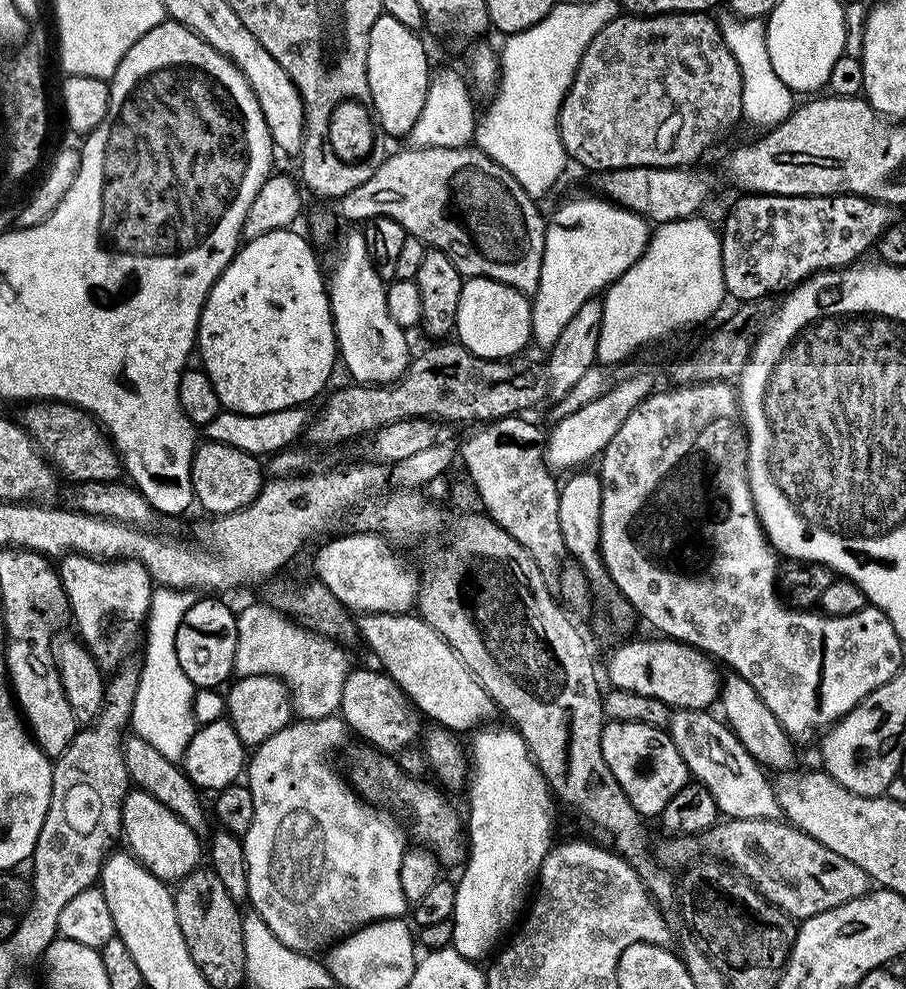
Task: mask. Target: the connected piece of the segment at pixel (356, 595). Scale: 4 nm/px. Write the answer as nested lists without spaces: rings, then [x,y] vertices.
[[[353,531],[352,536],[338,536],[328,541],[316,556],[315,575],[338,598],[344,603],[345,608],[356,614],[363,613],[409,613],[417,603],[420,593],[421,577],[419,571],[413,568],[400,556],[396,555],[393,545],[383,536],[375,532]]]

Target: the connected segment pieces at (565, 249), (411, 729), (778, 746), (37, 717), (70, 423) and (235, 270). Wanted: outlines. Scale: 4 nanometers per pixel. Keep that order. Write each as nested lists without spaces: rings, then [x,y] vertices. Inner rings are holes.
[[[593,197],[566,201],[550,216],[551,223],[545,227],[542,271],[530,302],[532,340],[542,350],[552,348],[581,306],[605,291],[648,245],[650,226],[643,217],[601,197]]]
[[[353,667],[349,671],[346,686],[342,688],[339,715],[355,735],[357,732],[364,739],[361,741],[389,754],[400,754],[420,736],[420,709],[383,670]]]
[[[735,674],[729,675],[723,681],[718,697],[719,707],[724,707],[722,711],[723,719],[726,721],[732,733],[742,742],[742,746],[746,746],[748,753],[767,769],[788,770],[793,767],[792,764],[796,760],[797,745],[791,736],[786,734],[784,727],[778,722],[778,718],[774,718],[774,714],[770,712],[770,706],[766,706],[766,702],[762,702],[762,698],[758,698],[758,694],[754,690],[754,686],[750,686],[750,682],[746,682],[741,676]]]
[[[17,658],[11,663],[11,667],[12,673],[7,677],[12,695],[23,719],[30,725],[32,739],[43,750],[45,756],[49,758],[61,756],[68,749],[69,742],[76,737],[78,723],[64,697],[59,674],[48,672],[40,663],[27,663]]]
[[[57,400],[32,402],[25,408],[24,431],[61,477],[69,476],[72,482],[112,482],[121,475],[121,457],[104,429],[84,409]]]
[[[283,230],[262,233],[260,237],[247,241],[228,263],[226,270],[209,290],[204,308],[200,311],[200,331],[198,333],[198,356],[202,371],[208,376],[216,391],[219,403],[227,411],[241,412],[242,415],[262,415],[267,412],[284,411],[290,407],[307,405],[328,384],[332,376],[332,367],[338,364],[338,345],[336,343],[336,325],[332,322],[332,301],[326,291],[326,276],[320,273],[320,264],[316,261],[317,249],[307,239],[303,240],[295,230]]]

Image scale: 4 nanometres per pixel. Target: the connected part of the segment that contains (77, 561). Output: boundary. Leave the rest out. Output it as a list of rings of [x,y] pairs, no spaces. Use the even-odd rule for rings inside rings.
[[[65,553],[59,559],[58,575],[61,591],[72,610],[74,622],[78,628],[77,635],[87,648],[98,667],[104,672],[114,672],[126,661],[131,659],[130,654],[137,648],[147,621],[154,581],[144,566],[137,560],[121,558],[112,561],[99,561],[92,556],[80,553]]]

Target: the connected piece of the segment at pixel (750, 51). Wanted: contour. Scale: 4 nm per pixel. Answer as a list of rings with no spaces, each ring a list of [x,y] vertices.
[[[728,14],[725,20],[719,21],[720,33],[724,36],[730,54],[740,67],[742,74],[742,110],[743,119],[757,124],[760,130],[771,130],[791,114],[794,107],[794,94],[774,74],[774,66],[770,66],[770,54],[766,50],[766,24],[763,19],[741,19],[735,14]]]

